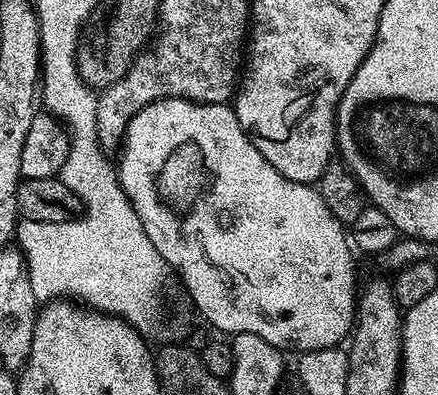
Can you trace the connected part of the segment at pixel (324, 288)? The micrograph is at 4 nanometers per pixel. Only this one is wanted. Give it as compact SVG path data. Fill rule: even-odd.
M172 98L156 100L141 110L139 114L135 114L129 127L125 129L124 152L125 157L122 158L121 164L119 160L119 175L123 190L138 212L143 228L147 230L147 236L151 238L159 254L169 264L170 269L175 270L176 275L177 272L181 275L181 284L185 287L186 294L193 299L198 314L211 327L218 328L221 331L218 333L259 334L259 338L271 342L276 348L282 350L290 348L293 354L336 348L350 335L355 324L359 283L357 284L357 272L353 269L355 252L351 247L346 225L333 216L316 187L283 178L283 174L279 174L279 170L275 170L275 166L271 166L271 162L267 162L263 154L259 154L259 150L249 139L249 134L241 129L236 111L228 103L194 104L192 100Z

